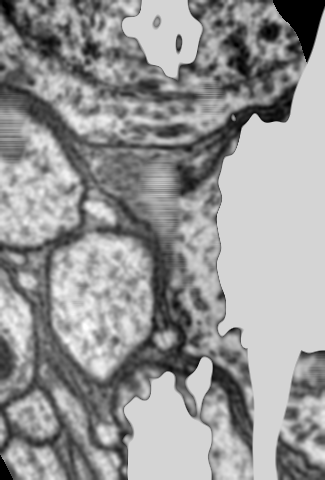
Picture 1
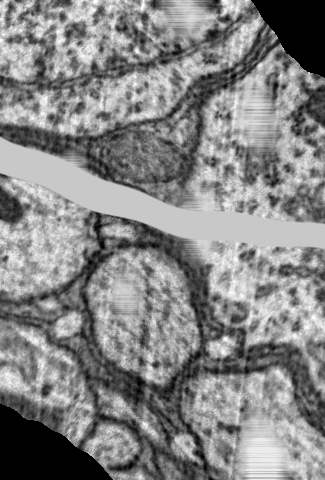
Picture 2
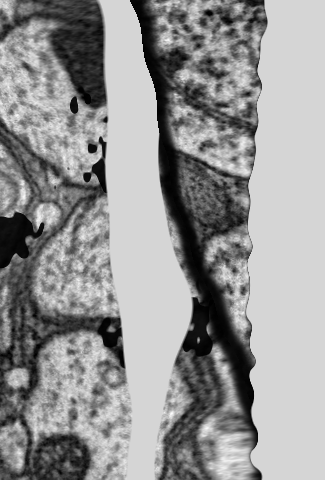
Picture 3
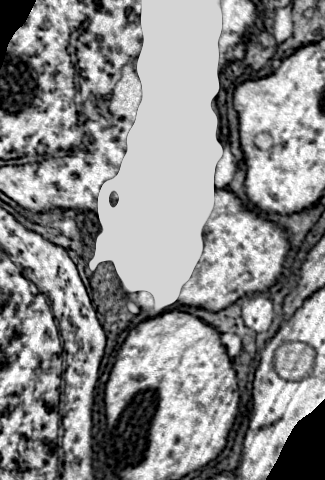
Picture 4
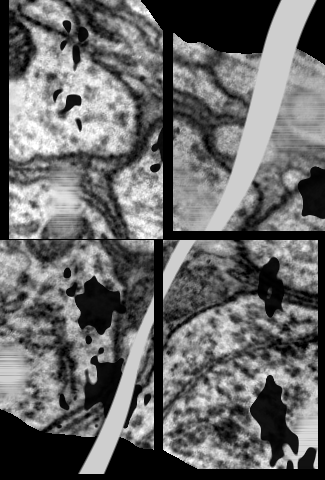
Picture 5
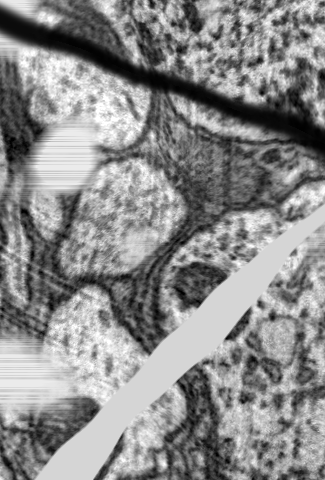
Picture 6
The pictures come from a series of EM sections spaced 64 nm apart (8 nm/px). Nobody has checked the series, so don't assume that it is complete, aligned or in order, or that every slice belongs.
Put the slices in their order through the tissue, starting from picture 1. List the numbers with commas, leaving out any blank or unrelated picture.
1, 2, 3, 4, 5, 6

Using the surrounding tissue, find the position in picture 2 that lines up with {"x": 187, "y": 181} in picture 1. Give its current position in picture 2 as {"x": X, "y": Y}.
{"x": 172, "y": 161}

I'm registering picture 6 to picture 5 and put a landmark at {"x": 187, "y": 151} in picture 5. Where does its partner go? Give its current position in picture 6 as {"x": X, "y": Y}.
{"x": 77, "y": 242}

